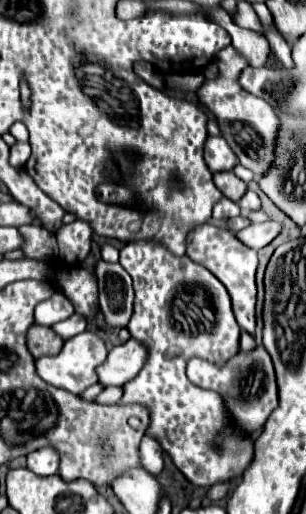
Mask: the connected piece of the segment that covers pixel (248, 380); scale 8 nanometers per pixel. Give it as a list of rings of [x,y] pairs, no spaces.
[[[255,346],[255,350],[251,352],[239,350],[223,366],[211,364],[201,358],[191,358],[187,364],[187,378],[199,388],[217,392],[225,402],[225,408],[229,412],[229,426],[217,434],[217,446],[229,436],[255,436],[263,428],[267,416],[279,404],[273,362],[263,346]]]

